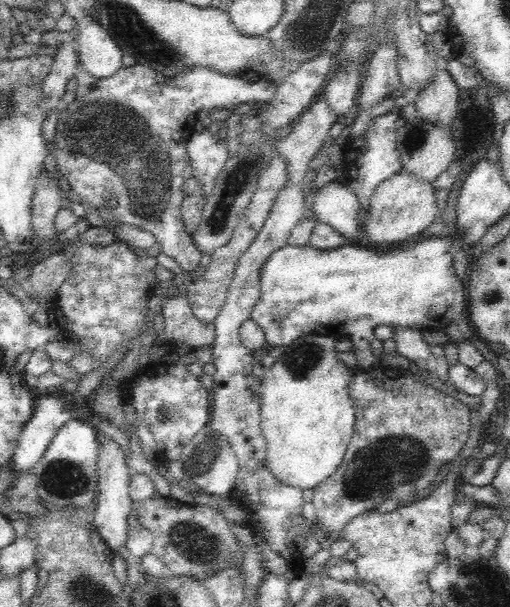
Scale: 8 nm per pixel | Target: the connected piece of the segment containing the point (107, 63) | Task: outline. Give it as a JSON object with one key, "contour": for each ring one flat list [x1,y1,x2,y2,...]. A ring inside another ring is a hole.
{"contour":[[93,16,79,18,75,29,80,63,93,77,108,78,123,67,123,50]]}

